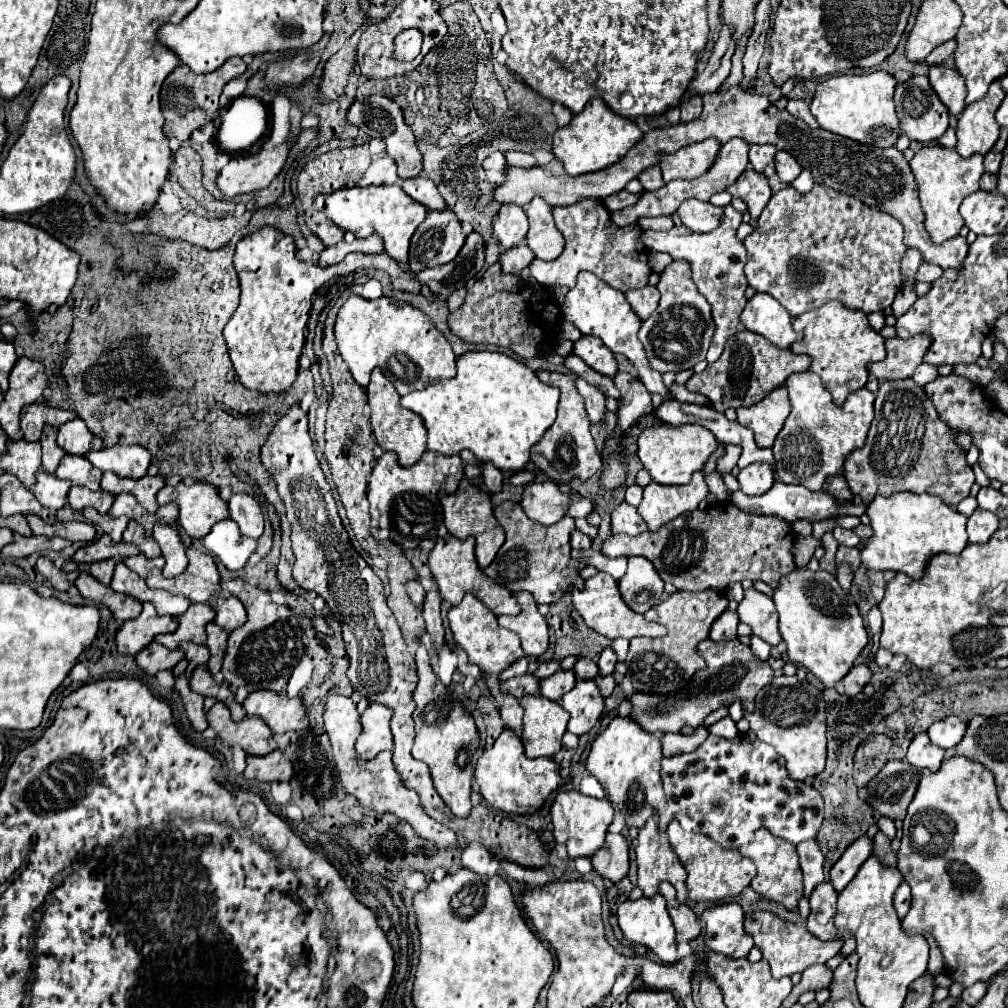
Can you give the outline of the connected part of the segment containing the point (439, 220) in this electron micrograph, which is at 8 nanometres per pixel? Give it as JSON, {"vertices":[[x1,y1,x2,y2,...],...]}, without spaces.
{"vertices":[[450,209,428,211,426,219,410,239,408,263,410,271,418,273,424,267,436,267,452,261,464,245,460,221]]}

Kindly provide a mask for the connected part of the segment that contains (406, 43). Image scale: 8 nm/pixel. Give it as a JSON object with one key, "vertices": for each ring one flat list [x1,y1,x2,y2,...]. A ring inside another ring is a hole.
{"vertices":[[406,29,400,31,398,37,394,39,394,59,396,61,412,61,420,53,422,45,422,31,416,29]]}

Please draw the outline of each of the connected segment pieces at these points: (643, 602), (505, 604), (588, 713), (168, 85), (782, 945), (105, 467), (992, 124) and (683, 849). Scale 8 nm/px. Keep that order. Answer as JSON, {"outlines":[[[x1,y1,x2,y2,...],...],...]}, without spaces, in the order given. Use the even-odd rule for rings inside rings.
{"outlines":[[[630,557,626,575,618,579,618,589,624,603,634,613,646,613,650,607,660,603,664,581,648,559]],[[446,535,446,537,440,537,434,545,434,549,430,551,430,571,432,571,432,577,438,585,438,593,444,601,448,601,450,605,458,605,462,601,462,597,466,593,472,593,476,599,480,599,494,615,518,615,518,603,514,601,512,593,506,591,506,587,490,581,476,565,476,559,474,559,474,539,464,539,460,541,458,537,452,537,452,535]],[[578,681,572,691,568,691,560,705,570,713,568,731,574,735,588,733,604,711,604,699,594,681]],[[228,59,218,71,206,73,206,75,194,75,188,71,186,65,178,65,164,81,162,91,160,91,160,107,162,107,162,115,164,115,164,135,168,139,178,139,178,141,186,141,194,129,198,129,206,119,212,119,214,113,218,113,218,97,222,87,234,79,240,77,246,71,246,65,242,63,242,59]],[[754,911,754,913,750,913,746,917,746,921,744,921,744,929,754,939,754,945,762,951,762,957,770,963,774,979,794,975,794,973,802,973,806,967,816,965,816,963,826,963,828,959,838,955,840,949,842,949,840,939,820,941,818,937,810,935,804,925,794,925,794,923,782,921,780,917,776,917,770,911]],[[114,445,84,455,100,471,114,471,118,477,142,479,150,465,150,453,140,445]],[[994,81,990,85,990,91,982,99,970,103,964,109,956,129,958,133,956,149,962,157,970,157,974,153,986,155,990,147,996,143,1000,127,994,119,994,113,998,111,1002,99,1004,91,1000,89,1000,81]],[[672,821,668,825,668,841,674,849,674,853,680,857,680,863,688,871,686,885,690,889,688,897,692,901,722,901,734,895,740,895,744,887,750,885,752,877,756,875,756,865,752,859,742,857,738,851,726,851,718,847,710,837,706,835,696,835,696,833,686,833,682,831,678,821]]]}

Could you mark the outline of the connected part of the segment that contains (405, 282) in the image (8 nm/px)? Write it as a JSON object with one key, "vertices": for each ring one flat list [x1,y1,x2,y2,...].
{"vertices":[[262,227,254,235,244,237,236,245,234,267,240,277,240,305,232,319,224,327,224,339,240,383,246,389,258,393,284,393,296,379,298,359,304,345,304,327,312,297,332,277,348,275,358,269,382,269,390,275,394,289,420,295,420,285,414,283,414,275,406,273,386,253,366,255,350,253,338,265,322,269,320,265,302,263,296,259,296,247,292,237,280,233,274,227]]}

